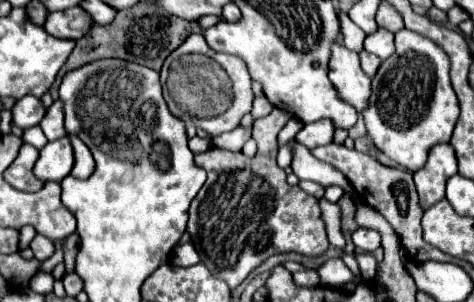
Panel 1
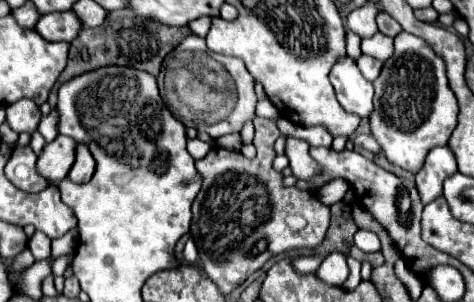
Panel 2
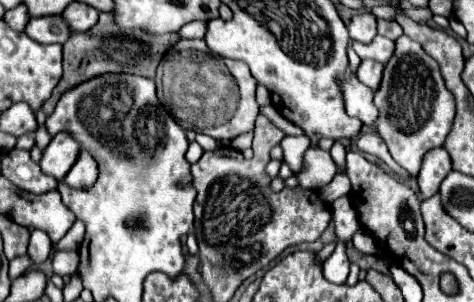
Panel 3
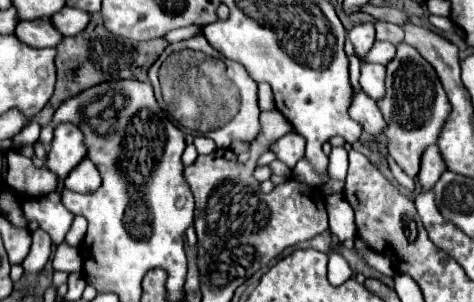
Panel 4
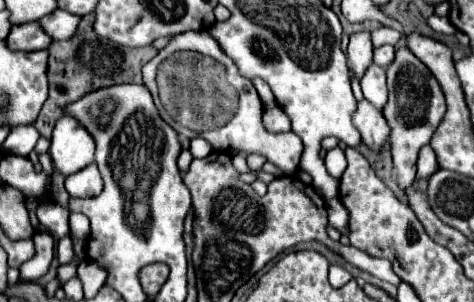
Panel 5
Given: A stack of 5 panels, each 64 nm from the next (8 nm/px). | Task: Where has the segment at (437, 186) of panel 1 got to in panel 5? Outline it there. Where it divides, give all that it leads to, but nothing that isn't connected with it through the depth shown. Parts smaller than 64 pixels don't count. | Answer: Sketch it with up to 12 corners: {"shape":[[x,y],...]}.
{"shape":[[424,146],[418,156],[418,178],[428,180],[440,166],[432,146]]}

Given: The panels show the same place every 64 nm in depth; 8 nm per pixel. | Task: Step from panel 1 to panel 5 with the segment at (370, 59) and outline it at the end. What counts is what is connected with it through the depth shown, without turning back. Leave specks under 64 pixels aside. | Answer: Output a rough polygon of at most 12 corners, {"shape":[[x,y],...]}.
{"shape":[[368,66],[364,98],[382,110],[388,100],[386,68]]}

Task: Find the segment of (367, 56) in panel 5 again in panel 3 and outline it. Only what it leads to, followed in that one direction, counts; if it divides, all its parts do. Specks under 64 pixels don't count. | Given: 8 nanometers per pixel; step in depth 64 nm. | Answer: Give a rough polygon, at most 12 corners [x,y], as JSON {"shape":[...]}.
{"shape":[[372,12],[356,14],[348,24],[352,40],[368,44],[376,36]]}

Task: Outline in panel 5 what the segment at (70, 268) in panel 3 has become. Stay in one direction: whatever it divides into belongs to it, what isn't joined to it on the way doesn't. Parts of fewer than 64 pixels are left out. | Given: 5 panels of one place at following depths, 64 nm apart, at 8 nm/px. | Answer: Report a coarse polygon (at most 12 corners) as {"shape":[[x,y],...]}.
{"shape":[[70,238],[58,240],[60,264],[74,262]]}

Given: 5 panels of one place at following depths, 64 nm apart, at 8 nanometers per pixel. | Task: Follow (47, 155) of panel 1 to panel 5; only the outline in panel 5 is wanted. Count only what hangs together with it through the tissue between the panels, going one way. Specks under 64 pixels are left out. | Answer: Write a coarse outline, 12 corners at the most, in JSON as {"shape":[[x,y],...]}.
{"shape":[[62,116],[52,132],[52,164],[70,176],[94,162],[92,136]]}

